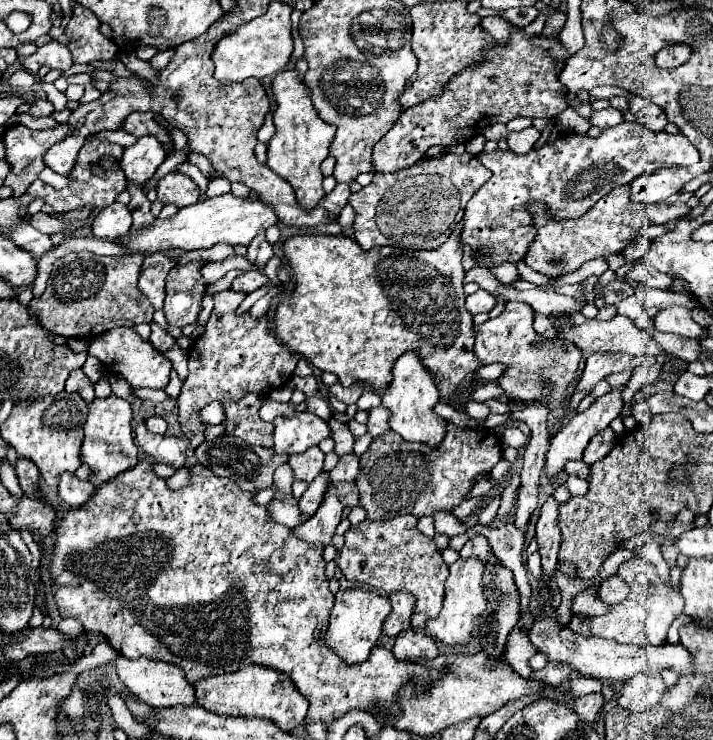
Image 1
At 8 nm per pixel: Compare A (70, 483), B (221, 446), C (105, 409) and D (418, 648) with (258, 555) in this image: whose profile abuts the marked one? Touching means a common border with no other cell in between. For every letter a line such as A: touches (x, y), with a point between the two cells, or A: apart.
A: touches (82, 505)
B: touches (225, 477)
C: touches (120, 474)
D: touches (401, 659)

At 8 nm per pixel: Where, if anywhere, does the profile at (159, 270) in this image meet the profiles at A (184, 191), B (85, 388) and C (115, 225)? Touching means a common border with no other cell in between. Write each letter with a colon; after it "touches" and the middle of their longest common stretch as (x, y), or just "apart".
A: apart
B: apart
C: apart

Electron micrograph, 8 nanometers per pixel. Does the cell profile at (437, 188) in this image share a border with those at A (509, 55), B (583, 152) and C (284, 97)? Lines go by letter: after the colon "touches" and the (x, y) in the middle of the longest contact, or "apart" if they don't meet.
A: touches (401, 168)
B: touches (481, 186)
C: apart

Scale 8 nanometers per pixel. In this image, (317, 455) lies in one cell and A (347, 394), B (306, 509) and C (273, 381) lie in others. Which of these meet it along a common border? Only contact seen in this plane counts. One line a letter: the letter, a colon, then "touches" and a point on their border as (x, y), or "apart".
A: apart
B: touches (315, 477)
C: apart

